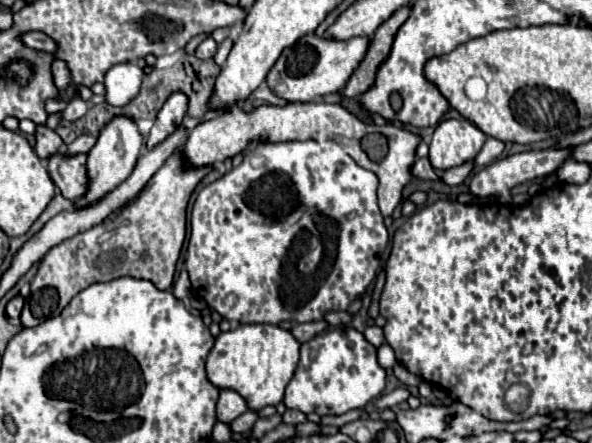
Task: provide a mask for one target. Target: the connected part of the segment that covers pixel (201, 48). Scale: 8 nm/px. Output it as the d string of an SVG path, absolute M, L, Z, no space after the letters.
M209 36L209 38L205 38L205 40L197 46L195 56L197 56L197 58L201 58L201 60L207 60L207 58L213 58L213 56L215 56L215 52L217 52L217 42Z

